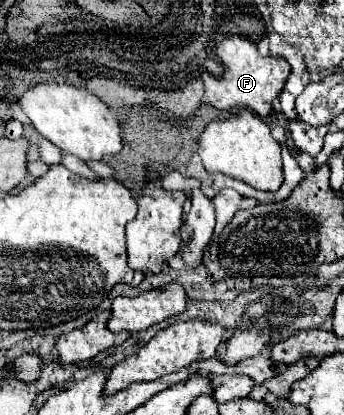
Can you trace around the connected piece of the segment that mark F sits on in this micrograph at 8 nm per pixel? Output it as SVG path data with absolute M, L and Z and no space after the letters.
M239 35L225 37L217 45L217 55L225 65L225 73L223 73L223 77L213 77L207 71L201 73L201 79L205 83L205 103L209 103L221 111L245 107L245 109L255 111L259 117L271 115L273 101L283 91L283 85L291 73L291 65L281 57L259 55L257 47Z

